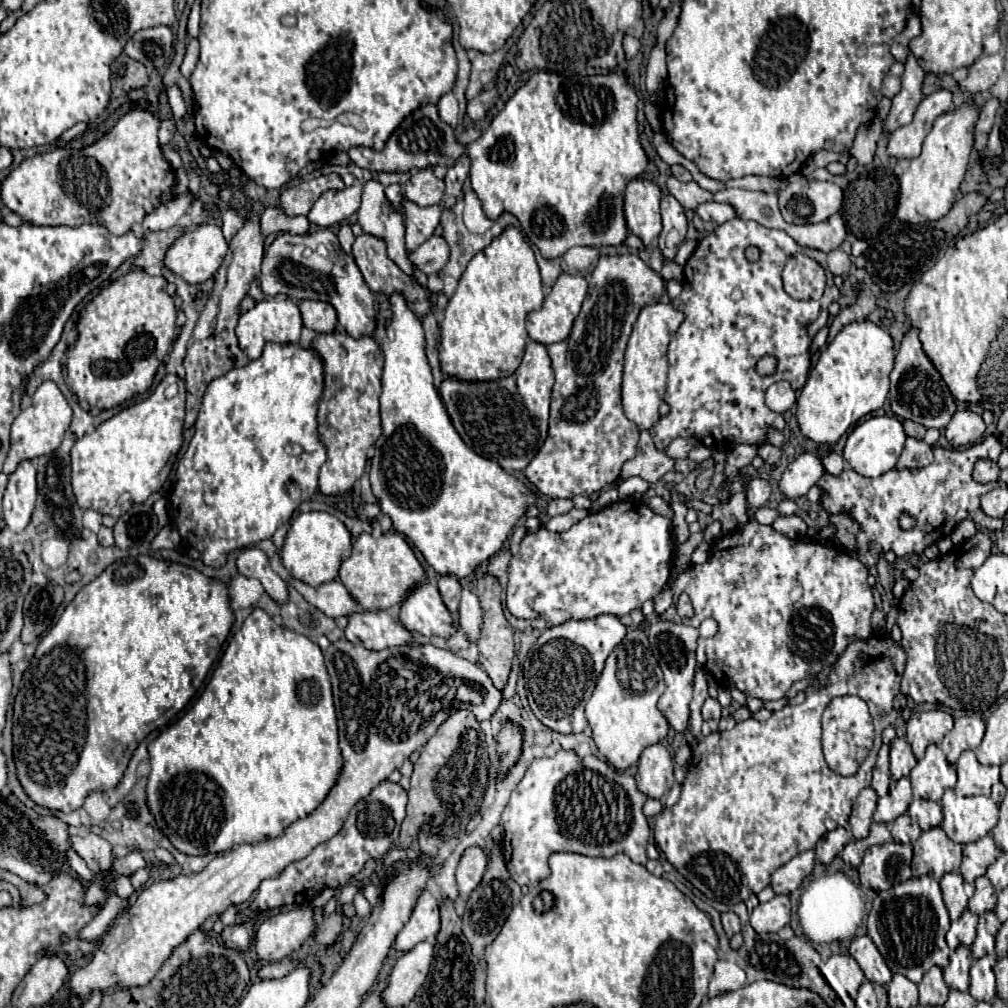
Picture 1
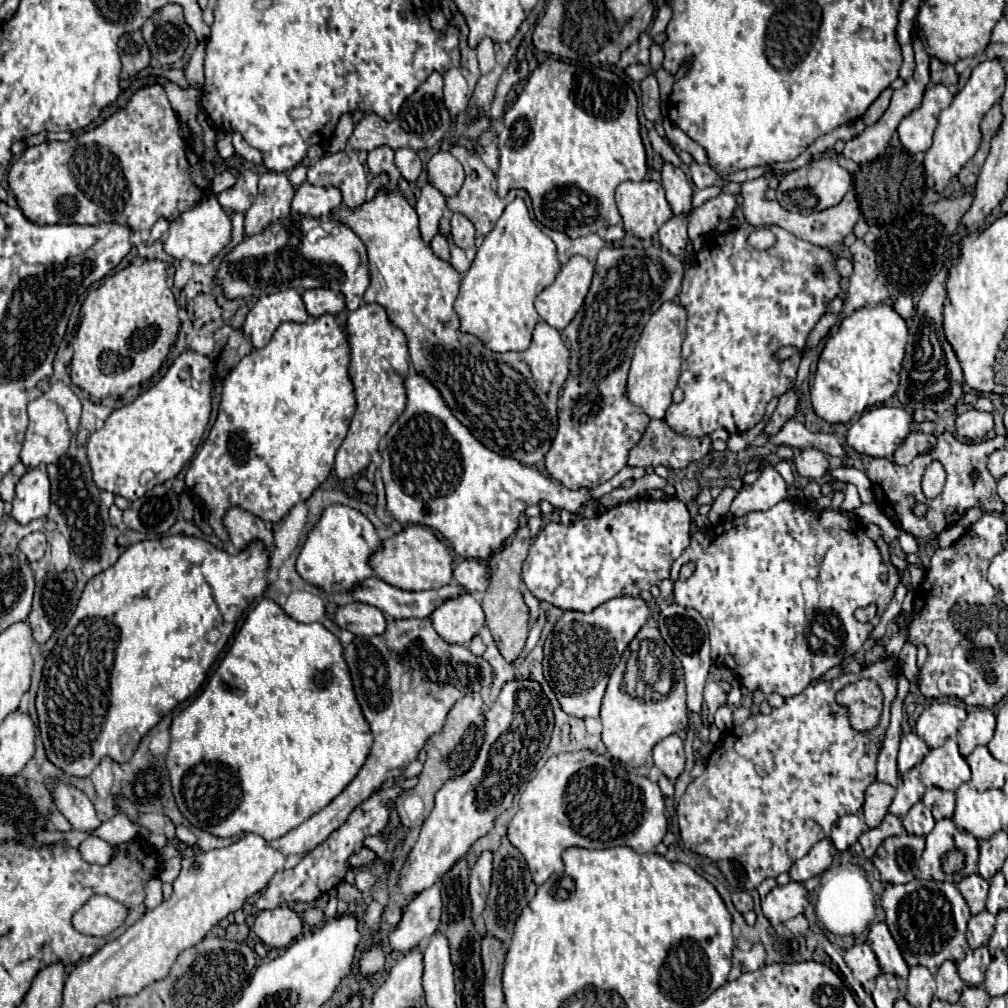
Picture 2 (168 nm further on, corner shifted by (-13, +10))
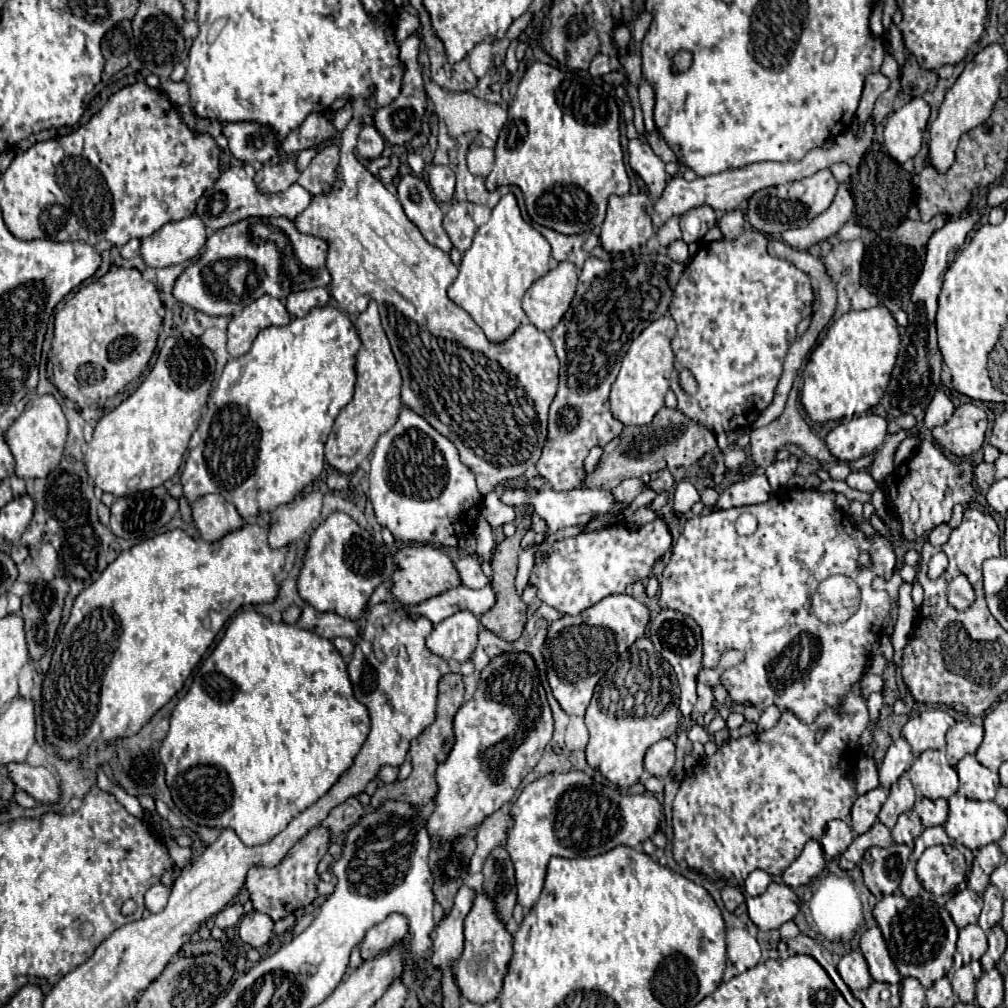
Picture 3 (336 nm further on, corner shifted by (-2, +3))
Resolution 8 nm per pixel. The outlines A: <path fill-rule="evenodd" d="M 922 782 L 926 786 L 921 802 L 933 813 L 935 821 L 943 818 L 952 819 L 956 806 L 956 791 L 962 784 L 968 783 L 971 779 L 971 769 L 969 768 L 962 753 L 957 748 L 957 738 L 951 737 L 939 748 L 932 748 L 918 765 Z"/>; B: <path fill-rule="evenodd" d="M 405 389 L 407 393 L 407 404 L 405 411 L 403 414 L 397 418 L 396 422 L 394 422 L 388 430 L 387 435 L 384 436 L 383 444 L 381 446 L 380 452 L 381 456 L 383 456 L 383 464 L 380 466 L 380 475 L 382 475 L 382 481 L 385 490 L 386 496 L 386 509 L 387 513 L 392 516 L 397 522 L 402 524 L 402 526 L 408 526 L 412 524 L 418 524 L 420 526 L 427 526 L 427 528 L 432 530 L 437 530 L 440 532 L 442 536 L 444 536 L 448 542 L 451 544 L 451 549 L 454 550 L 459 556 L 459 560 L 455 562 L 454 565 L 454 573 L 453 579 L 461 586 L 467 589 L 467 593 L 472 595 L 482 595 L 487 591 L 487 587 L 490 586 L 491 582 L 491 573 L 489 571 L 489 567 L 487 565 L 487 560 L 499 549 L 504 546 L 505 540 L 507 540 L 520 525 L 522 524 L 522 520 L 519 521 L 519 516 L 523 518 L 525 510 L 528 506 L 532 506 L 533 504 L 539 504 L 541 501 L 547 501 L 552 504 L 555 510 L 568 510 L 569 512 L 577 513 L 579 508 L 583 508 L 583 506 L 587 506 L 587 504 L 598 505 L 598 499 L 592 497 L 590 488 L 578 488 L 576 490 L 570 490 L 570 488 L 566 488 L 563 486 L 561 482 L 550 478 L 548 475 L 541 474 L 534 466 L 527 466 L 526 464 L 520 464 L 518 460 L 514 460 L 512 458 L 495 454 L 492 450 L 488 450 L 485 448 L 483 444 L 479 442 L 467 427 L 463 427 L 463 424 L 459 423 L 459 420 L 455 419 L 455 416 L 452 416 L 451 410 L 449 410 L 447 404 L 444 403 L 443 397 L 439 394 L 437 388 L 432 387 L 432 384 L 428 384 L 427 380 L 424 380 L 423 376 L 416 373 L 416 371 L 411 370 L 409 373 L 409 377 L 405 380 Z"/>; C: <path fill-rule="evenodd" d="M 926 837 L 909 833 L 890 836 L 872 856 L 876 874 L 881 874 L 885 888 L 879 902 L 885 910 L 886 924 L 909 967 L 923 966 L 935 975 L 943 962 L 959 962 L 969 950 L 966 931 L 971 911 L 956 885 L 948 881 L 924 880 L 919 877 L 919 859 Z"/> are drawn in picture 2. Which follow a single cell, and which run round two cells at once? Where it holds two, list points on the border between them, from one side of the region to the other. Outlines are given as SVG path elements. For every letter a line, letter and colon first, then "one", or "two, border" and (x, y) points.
A: two, border (926, 787), (941, 787), (955, 792)
B: two, border (460, 559), (474, 557), (477, 560), (486, 562)
C: two, border (918, 876), (902, 884), (884, 884)

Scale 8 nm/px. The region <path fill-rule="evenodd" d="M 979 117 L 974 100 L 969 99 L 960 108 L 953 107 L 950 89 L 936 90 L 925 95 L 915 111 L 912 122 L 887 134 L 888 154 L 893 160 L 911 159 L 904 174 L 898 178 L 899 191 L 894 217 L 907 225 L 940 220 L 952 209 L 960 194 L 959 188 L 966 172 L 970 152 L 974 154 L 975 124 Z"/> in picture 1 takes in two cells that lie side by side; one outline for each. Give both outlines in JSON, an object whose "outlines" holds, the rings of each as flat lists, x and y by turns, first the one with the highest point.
{"outlines":[[[950,89,936,90,933,94,925,95,918,104,912,122,887,134,890,138,888,154,894,156,894,161,919,156,924,139,932,131,936,118,950,110,953,110,953,92]],[[969,99,960,108,946,112,936,118,932,131,924,139,921,153,911,159,904,174,898,178,899,191,894,217,907,225,921,225,924,222,940,220,952,209,960,194,959,188,966,172,970,152,974,154,975,124,979,117,974,100]]]}

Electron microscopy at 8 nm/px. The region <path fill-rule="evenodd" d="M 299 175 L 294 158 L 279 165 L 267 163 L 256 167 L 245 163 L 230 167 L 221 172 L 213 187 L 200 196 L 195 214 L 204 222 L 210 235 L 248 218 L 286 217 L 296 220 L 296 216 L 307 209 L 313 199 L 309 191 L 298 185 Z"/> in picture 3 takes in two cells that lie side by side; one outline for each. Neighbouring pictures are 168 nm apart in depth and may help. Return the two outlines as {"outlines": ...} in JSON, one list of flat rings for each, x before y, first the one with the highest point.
{"outlines":[[[290,158,279,165,267,163,256,167,254,180,259,193,277,195,294,185,299,179,299,175,300,172,295,167,294,158]],[[250,163,230,167,227,171,221,172,220,178,213,183,213,187,208,188,204,195,200,196,195,214,200,217,201,222,204,222,207,233,211,235,248,218,286,217,296,220,296,216,312,203,313,196,304,187,298,185,298,182,277,195,259,193,254,180,255,174,256,165]]]}

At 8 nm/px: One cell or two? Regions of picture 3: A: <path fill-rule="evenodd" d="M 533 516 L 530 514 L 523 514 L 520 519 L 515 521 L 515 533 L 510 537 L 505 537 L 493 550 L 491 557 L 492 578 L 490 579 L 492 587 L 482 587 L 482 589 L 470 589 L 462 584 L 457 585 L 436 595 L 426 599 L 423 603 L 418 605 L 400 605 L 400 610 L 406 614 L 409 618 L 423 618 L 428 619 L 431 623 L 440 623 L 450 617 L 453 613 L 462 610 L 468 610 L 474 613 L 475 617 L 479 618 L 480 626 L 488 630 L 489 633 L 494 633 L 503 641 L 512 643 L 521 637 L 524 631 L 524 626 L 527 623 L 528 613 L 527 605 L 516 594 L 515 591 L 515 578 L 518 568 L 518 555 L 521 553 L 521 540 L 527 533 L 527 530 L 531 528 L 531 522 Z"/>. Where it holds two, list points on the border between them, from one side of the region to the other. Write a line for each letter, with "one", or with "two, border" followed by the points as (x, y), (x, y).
A: two, border (492, 587), (491, 589), (495, 597), (494, 604), (478, 617)

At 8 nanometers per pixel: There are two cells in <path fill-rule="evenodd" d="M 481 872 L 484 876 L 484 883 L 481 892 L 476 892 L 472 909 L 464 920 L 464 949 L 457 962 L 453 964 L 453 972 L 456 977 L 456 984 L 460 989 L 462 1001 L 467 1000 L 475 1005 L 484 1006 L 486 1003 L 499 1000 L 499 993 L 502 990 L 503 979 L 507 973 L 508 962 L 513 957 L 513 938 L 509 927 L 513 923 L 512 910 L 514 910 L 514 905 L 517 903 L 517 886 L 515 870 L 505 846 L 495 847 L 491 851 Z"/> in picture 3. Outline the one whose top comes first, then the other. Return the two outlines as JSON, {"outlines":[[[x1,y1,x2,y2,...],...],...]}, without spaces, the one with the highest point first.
{"outlines":[[[505,846,491,851,481,872,484,876,481,892,494,903,498,920,510,927,512,910,517,903,517,886,515,870]],[[476,892,474,904,464,920,464,949,457,962,453,964,456,984,460,989,462,1001,484,1006,499,1000,503,979,507,973,512,954,512,934,509,927,498,920,494,903,482,892]]]}

